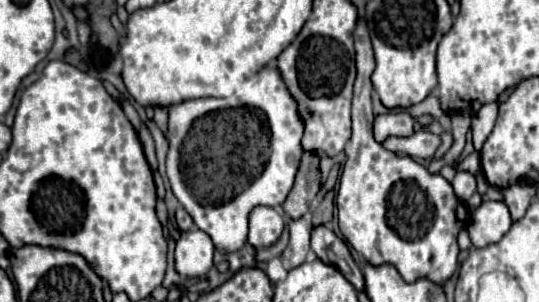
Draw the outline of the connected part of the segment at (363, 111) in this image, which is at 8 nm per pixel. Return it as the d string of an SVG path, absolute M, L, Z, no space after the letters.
M365 17L359 19L353 37L357 49L357 81L353 95L353 135L345 149L347 163L337 193L339 229L367 263L375 267L389 263L407 283L419 277L445 283L457 269L457 233L469 223L469 211L455 197L449 181L429 173L411 157L397 157L373 139L371 75L375 71L375 55Z

